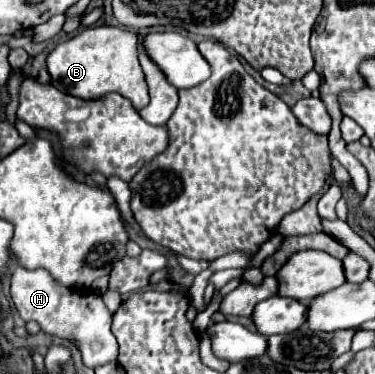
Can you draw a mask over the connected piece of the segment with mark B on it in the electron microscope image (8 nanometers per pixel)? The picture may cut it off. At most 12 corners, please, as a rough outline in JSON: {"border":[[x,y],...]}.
{"border":[[98,26],[46,58],[52,86],[144,108],[138,36]]}

